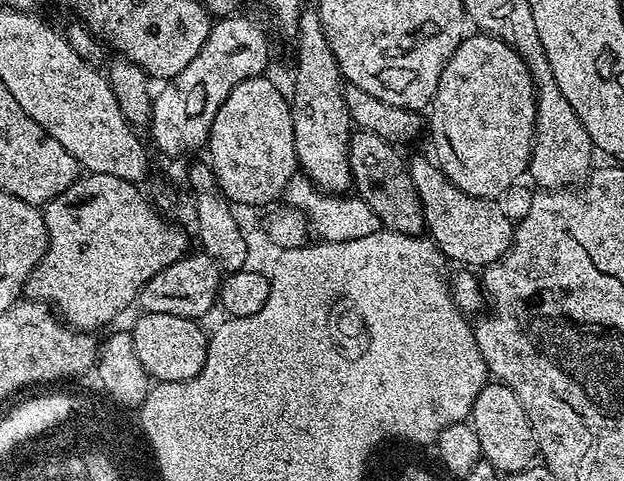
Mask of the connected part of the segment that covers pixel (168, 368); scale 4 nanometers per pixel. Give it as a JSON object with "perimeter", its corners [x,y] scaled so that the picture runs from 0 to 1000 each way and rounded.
{"perimeter":[[[245,649],[244,653],[224,651],[216,680],[208,680],[207,690],[213,699],[213,723],[220,723],[220,740],[236,780],[250,796],[288,794],[290,790],[309,790],[329,765],[329,740],[332,738],[333,688],[324,686],[321,672],[309,661],[296,657],[269,657],[264,649]]]}

